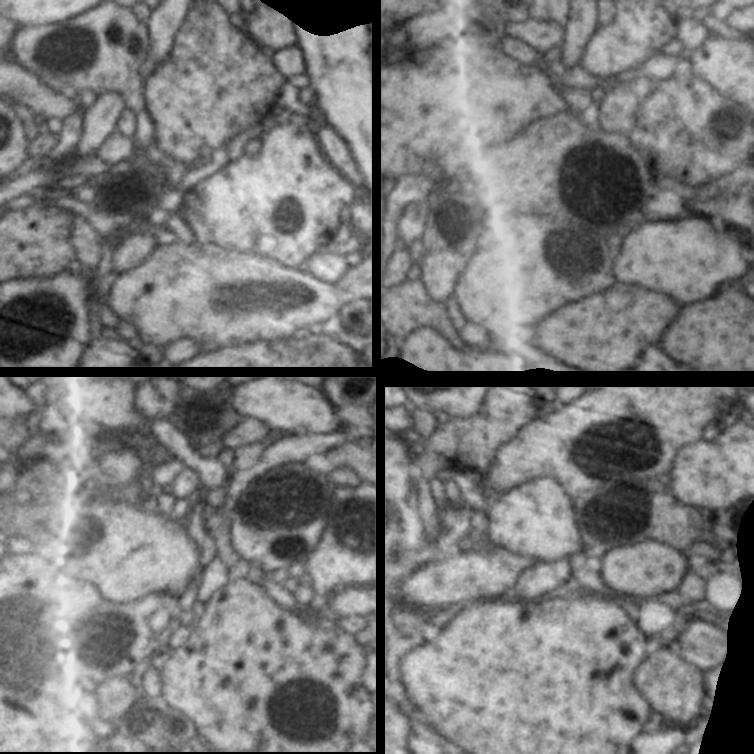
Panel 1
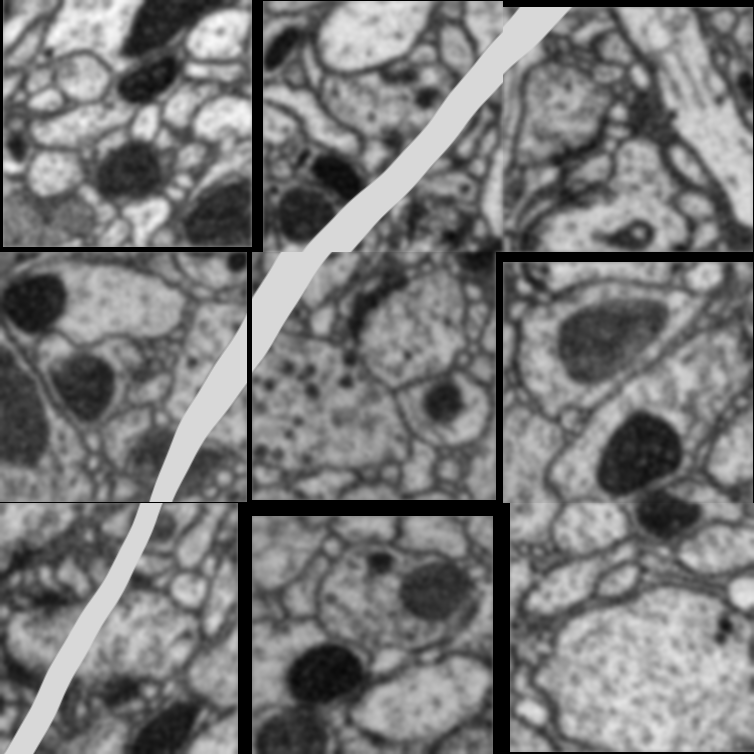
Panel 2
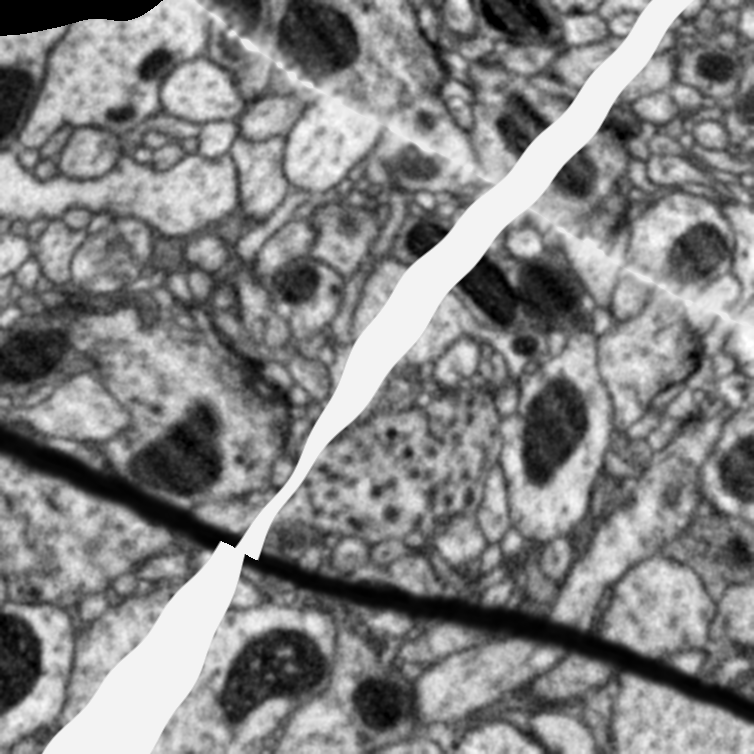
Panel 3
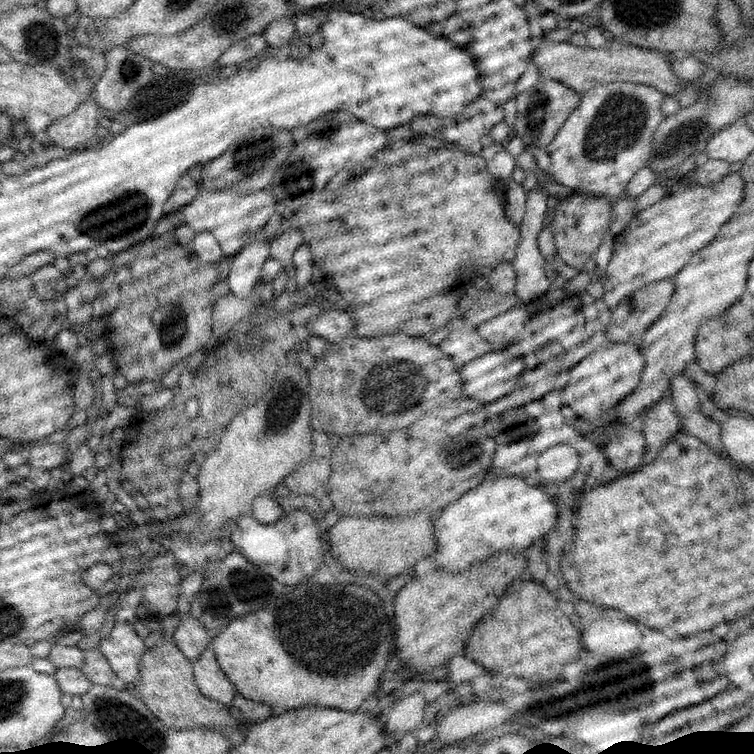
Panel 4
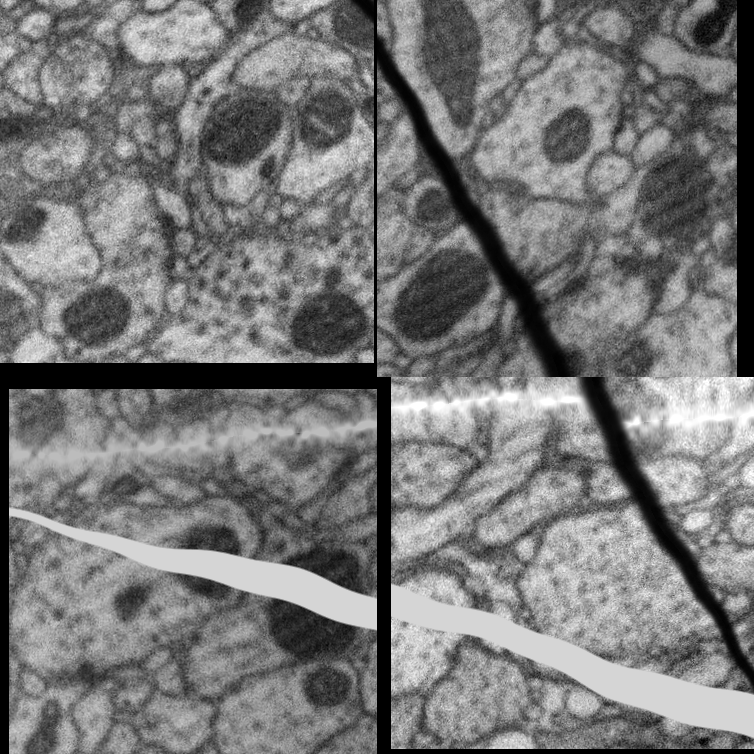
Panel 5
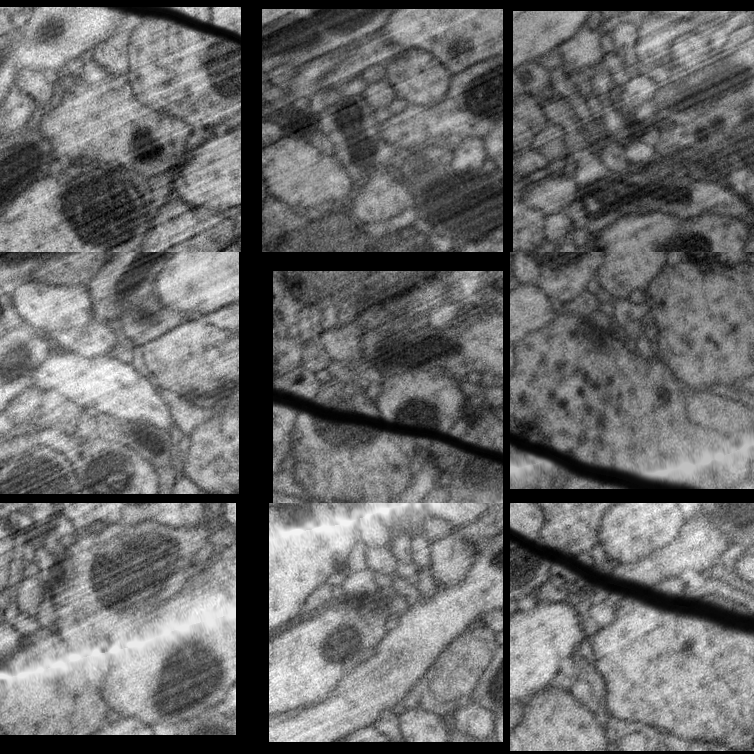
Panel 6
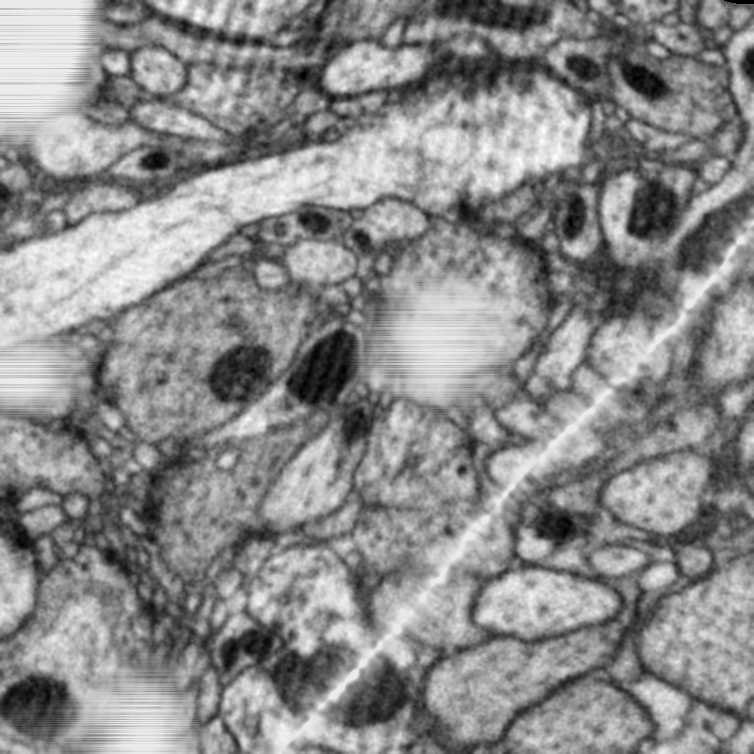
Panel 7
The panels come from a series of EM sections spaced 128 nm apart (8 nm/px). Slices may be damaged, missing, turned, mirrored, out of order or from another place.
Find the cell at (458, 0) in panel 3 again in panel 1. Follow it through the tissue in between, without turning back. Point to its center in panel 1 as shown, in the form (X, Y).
(164, 22)

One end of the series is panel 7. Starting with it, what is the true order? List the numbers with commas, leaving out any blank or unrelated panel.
7, 4, 6, 2, 1, 5, 3

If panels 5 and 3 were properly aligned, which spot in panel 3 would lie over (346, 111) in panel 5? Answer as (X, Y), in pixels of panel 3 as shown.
(396, 250)

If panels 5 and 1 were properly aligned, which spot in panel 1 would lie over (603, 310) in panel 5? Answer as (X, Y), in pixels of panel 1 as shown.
(651, 415)

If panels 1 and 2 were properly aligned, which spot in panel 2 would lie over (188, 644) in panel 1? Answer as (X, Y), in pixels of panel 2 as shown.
(174, 372)

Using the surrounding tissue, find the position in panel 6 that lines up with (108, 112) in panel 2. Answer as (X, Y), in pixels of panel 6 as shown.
(436, 126)

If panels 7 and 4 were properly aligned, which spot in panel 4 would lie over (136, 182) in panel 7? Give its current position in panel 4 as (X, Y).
(106, 113)

